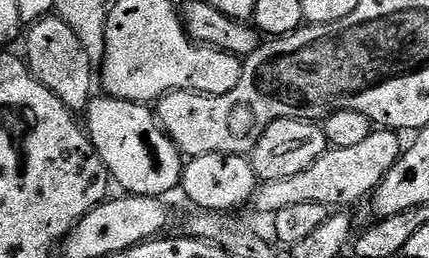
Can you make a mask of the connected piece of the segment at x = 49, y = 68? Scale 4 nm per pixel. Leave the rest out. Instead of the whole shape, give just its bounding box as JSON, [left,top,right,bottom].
[23,16,95,111]

